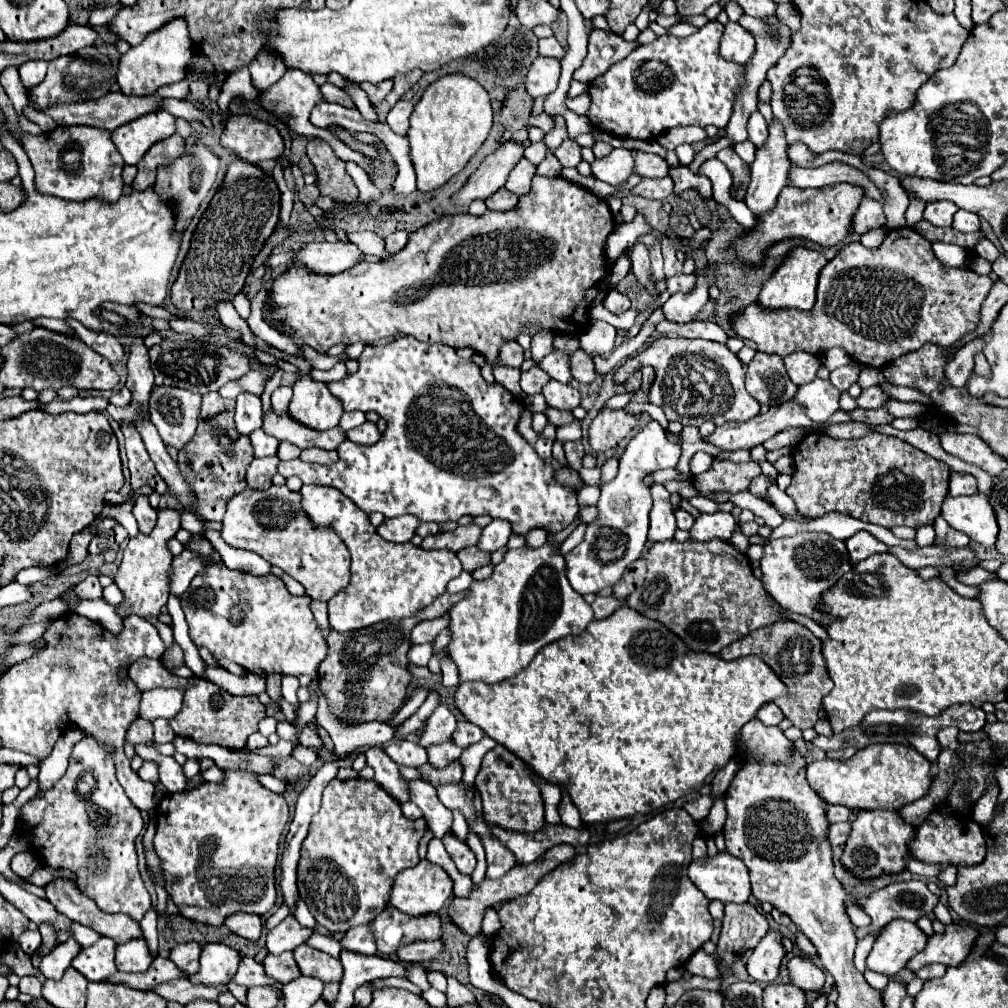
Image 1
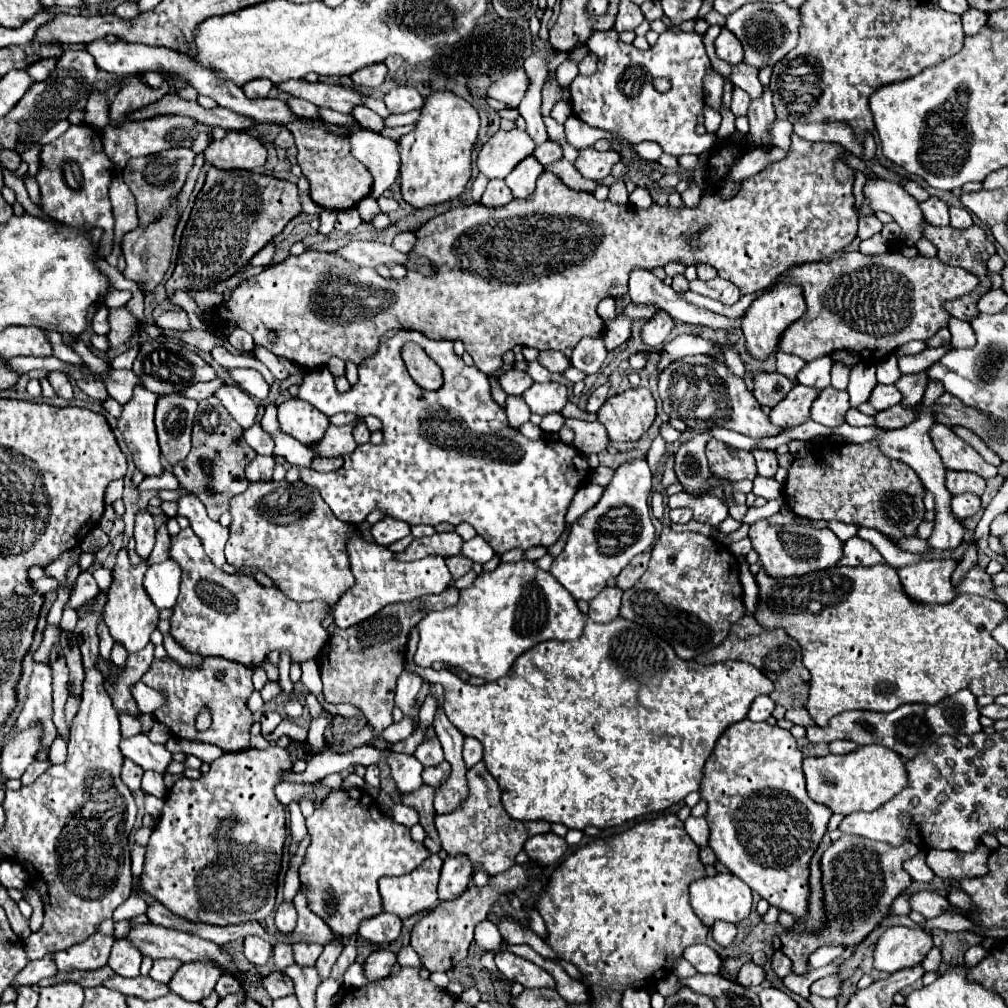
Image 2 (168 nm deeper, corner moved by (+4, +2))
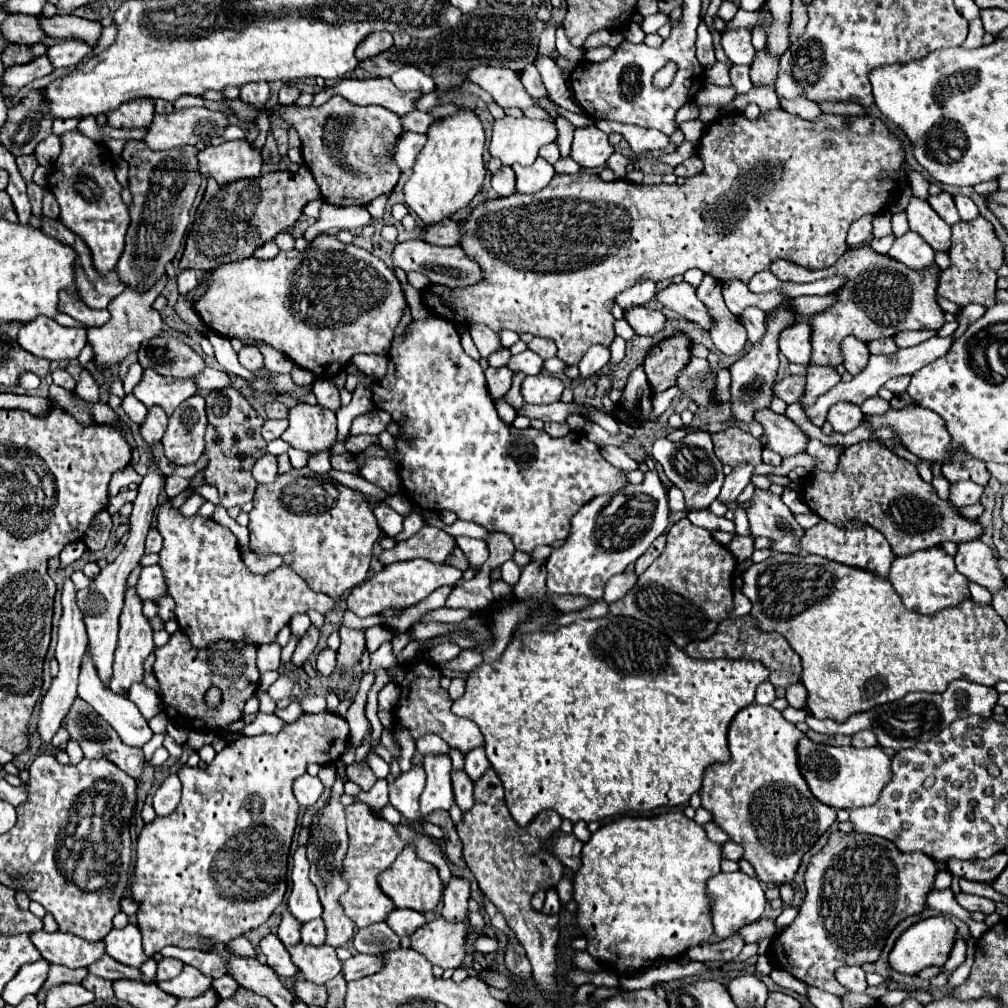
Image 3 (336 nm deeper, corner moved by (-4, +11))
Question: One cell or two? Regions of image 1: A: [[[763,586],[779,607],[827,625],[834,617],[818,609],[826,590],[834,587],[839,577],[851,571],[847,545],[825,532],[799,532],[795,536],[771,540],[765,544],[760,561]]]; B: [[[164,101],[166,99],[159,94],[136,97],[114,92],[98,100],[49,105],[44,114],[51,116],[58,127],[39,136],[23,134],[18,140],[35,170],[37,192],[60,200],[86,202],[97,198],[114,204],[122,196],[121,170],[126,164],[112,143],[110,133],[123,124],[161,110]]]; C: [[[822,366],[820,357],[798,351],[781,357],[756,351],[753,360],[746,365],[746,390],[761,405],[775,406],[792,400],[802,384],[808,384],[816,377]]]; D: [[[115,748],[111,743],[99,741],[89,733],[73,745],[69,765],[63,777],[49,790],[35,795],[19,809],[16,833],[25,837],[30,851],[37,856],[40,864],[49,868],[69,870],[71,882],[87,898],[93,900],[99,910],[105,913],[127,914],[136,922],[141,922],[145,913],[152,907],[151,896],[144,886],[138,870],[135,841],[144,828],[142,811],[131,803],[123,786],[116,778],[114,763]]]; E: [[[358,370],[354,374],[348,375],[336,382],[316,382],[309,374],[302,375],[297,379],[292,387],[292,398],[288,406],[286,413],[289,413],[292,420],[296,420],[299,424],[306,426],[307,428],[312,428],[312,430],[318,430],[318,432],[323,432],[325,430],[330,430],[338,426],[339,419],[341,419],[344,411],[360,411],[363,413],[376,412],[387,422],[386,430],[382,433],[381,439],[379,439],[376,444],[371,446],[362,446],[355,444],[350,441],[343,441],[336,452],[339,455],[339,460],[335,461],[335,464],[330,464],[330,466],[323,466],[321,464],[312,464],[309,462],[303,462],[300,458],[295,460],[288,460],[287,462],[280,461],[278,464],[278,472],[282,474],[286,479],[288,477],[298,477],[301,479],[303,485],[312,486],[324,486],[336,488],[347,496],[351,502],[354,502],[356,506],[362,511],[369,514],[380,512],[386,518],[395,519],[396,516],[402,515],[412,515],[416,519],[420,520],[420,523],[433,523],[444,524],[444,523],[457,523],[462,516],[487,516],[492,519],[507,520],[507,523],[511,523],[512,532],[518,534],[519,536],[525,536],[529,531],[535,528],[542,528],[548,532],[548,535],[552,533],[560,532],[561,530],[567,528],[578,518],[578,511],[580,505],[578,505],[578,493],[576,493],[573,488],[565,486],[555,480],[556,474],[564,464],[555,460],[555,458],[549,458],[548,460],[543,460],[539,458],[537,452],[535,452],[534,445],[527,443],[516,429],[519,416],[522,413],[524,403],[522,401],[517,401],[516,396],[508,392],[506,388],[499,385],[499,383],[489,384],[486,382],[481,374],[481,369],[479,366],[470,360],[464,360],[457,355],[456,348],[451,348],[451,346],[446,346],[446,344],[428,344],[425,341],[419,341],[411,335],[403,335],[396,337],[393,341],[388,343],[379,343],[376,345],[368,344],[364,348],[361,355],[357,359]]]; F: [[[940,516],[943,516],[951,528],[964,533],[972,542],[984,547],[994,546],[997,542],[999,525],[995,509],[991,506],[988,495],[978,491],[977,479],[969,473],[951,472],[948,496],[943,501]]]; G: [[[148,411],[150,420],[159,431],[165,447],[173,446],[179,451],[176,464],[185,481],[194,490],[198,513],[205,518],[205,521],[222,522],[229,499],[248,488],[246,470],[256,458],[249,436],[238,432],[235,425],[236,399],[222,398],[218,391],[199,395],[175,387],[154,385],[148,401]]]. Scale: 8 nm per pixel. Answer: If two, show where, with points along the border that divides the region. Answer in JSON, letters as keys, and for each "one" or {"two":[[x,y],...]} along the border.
{"A":"one","B":{"two":[[58,126],[72,124],[91,125],[107,129],[110,132]]},"C":{"two":[[783,357],[782,364],[786,374],[798,386]]},"D":"one","E":{"two":[[326,384],[326,387],[338,399],[344,410]]},"F":{"two":[[978,492],[963,495],[948,496]]},"G":{"two":[[202,395],[195,431],[180,451]]}}

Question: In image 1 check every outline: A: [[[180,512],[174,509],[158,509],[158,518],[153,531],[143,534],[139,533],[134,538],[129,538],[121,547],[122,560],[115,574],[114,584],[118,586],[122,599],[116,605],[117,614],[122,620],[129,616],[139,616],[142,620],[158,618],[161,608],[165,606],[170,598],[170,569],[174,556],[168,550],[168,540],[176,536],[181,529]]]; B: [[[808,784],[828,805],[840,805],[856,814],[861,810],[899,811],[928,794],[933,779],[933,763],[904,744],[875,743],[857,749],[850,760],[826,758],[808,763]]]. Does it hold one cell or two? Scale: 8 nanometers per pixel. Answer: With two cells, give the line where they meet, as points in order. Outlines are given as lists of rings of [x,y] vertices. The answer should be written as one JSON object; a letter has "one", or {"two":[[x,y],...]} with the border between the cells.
{"A":"one","B":"one"}

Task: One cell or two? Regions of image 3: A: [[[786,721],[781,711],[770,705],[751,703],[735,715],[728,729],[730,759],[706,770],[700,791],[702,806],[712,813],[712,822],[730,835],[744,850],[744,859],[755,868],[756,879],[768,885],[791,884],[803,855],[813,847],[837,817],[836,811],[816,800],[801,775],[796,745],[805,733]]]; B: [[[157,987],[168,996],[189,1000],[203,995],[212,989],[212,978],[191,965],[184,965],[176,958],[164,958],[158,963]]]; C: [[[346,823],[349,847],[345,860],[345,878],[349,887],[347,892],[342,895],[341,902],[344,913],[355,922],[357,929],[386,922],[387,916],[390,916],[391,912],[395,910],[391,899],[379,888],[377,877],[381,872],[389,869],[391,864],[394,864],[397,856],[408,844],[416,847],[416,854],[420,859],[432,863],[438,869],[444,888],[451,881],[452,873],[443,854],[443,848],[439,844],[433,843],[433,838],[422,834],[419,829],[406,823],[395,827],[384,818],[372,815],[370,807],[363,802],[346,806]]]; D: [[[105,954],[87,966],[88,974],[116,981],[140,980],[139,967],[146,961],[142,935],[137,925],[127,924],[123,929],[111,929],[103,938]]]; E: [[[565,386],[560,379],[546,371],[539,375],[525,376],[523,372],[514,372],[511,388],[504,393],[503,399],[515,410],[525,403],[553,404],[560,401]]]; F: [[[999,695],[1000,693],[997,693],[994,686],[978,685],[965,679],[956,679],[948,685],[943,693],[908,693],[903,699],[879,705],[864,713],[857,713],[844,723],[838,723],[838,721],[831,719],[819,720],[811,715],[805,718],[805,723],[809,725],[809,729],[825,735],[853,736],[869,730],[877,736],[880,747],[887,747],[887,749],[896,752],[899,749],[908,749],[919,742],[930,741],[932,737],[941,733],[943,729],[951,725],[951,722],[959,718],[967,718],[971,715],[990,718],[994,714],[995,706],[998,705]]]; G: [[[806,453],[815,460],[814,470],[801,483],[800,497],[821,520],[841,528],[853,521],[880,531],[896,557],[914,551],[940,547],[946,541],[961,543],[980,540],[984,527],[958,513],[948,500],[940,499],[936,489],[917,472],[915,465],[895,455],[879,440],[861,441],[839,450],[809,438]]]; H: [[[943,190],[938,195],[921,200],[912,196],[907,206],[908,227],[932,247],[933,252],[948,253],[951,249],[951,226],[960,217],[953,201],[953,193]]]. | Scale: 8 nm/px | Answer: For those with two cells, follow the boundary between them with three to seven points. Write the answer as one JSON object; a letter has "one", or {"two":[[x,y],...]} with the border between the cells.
{"A":"one","B":{"two":[[184,965],[176,976],[158,981]]},"C":"one","D":{"two":[[105,954],[109,954],[124,964],[138,968]]},"E":{"two":[[526,376],[520,382],[519,389],[519,395],[523,402]]},"F":"one","G":{"two":[[842,450],[832,472],[813,471]]},"H":{"two":[[927,200],[930,207],[950,226]]}}

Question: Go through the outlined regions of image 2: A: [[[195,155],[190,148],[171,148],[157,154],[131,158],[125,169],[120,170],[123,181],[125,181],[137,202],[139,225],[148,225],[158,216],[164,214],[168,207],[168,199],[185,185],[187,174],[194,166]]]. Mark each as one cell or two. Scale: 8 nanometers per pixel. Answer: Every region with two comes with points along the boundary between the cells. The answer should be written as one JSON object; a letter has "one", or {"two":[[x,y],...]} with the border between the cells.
{"A":"one"}

